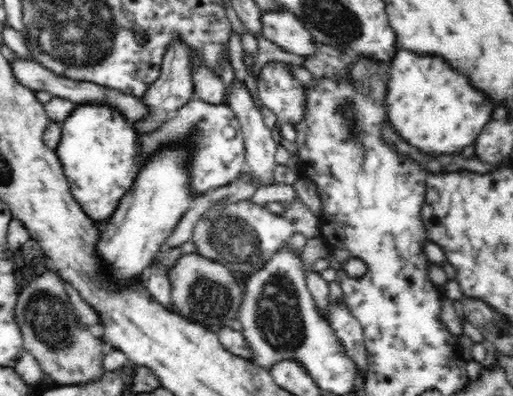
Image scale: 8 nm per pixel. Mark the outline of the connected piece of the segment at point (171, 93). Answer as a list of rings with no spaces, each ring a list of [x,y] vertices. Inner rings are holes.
[[[176,38],[166,50],[158,79],[155,79],[143,93],[141,97],[142,103],[147,107],[147,116],[141,120],[132,123],[133,130],[137,135],[147,135],[156,133],[161,125],[171,117],[172,111],[178,111],[180,107],[186,105],[188,101],[194,97],[194,84],[191,74],[191,59],[186,50],[186,42],[182,42],[182,38]]]

